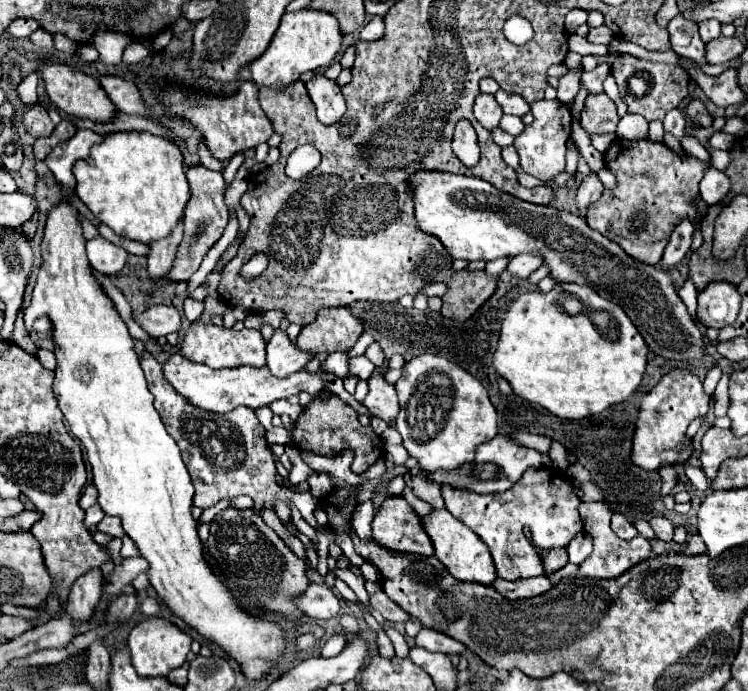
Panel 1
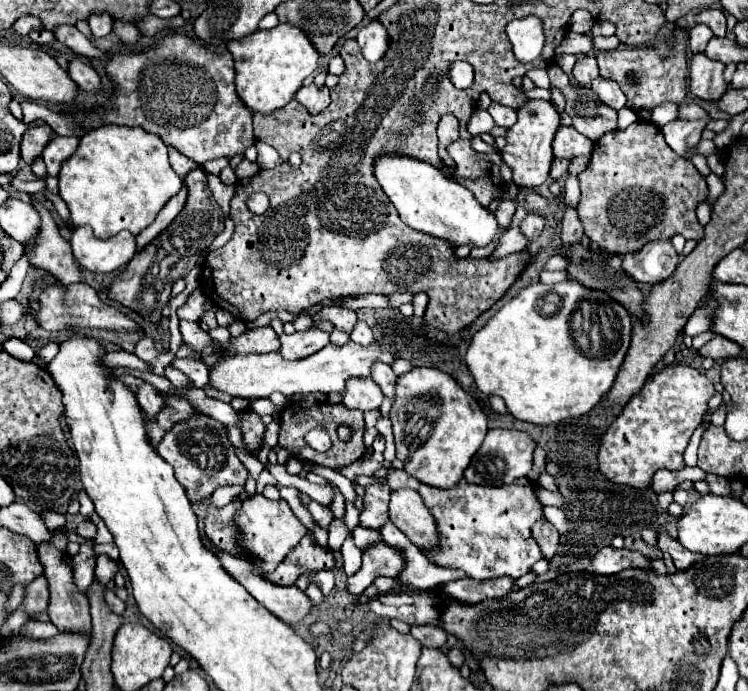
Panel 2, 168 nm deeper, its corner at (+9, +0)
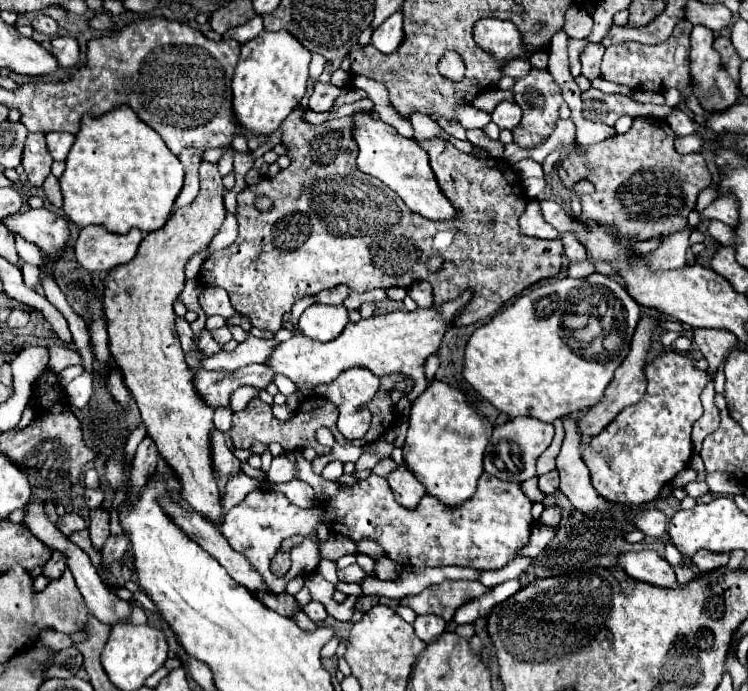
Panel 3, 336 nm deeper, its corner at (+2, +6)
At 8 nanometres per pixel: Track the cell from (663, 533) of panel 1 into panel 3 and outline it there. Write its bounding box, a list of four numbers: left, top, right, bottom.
[693,551,729,571]

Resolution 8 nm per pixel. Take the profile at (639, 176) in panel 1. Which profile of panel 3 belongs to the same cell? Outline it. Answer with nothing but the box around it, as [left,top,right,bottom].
[557,117,711,241]

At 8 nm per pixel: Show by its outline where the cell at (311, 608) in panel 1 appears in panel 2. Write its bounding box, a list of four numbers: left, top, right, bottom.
[210,547,314,625]

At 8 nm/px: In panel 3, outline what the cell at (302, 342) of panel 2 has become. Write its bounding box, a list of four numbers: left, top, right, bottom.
[299,305,349,341]

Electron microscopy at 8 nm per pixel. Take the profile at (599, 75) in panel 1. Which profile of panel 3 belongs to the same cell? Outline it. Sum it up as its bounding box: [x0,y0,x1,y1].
[579,43,605,81]

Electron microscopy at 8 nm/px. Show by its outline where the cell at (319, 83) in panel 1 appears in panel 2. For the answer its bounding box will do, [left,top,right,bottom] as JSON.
[296,85,330,115]

